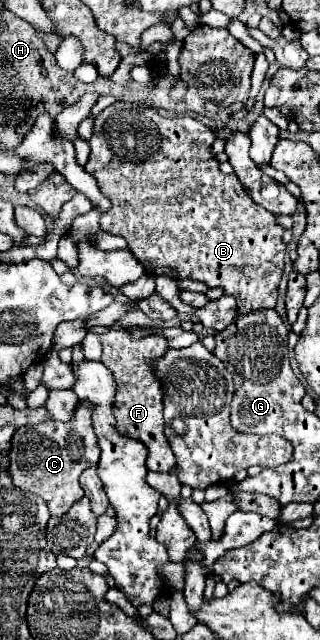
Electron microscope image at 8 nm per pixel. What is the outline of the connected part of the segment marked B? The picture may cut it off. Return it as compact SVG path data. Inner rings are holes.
M117 102L107 106L97 118L95 118L95 132L89 140L91 146L91 156L89 162L85 164L85 170L97 180L99 190L103 190L103 196L111 200L111 210L107 210L107 214L101 214L101 230L115 234L115 236L123 236L127 240L129 250L135 254L135 258L143 264L143 268L147 270L149 276L169 276L173 280L179 278L191 278L191 280L199 280L205 282L209 288L213 286L221 286L225 288L225 294L231 294L237 298L237 312L255 312L255 310L263 310L263 308L275 308L277 302L277 286L283 274L283 266L285 266L286 244L283 244L283 226L277 224L277 216L263 210L261 206L257 206L249 194L243 190L243 184L239 182L239 178L235 176L225 176L219 170L219 162L211 150L213 142L217 140L217 134L207 128L203 122L191 118L191 116L177 116L177 118L163 118L161 114L157 114L155 110L141 106L141 104L131 104L131 102Z

